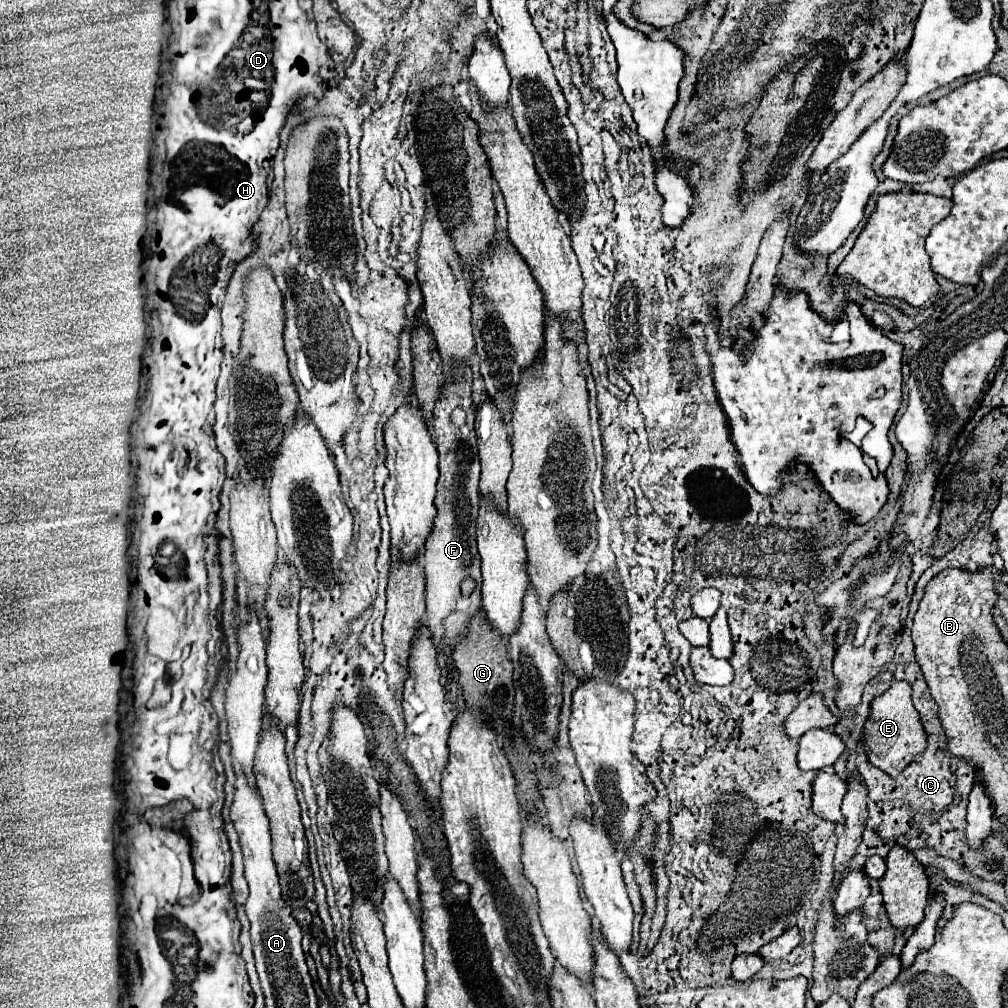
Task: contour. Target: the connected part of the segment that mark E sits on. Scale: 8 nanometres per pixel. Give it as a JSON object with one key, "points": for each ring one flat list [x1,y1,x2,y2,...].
{"points":[[893,680,889,690,885,690,871,702,871,714,863,726,863,748,869,762,885,770,893,778,903,772,903,768,913,760,915,754,927,748,925,730,911,700,911,686,907,686,905,680]]}

